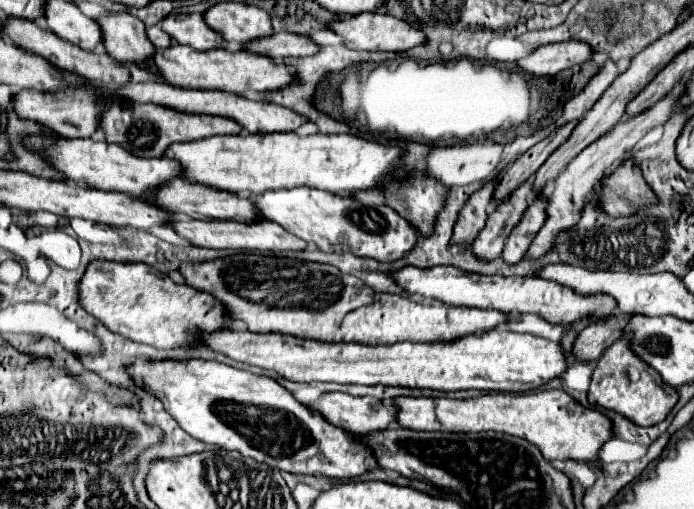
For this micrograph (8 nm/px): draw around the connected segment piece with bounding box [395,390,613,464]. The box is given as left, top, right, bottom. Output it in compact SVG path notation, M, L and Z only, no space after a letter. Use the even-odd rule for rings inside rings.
M537 390L529 394L487 394L471 400L449 398L397 398L397 420L411 430L439 432L503 432L519 436L541 450L545 460L575 460L599 464L599 448L613 436L613 424L595 408L585 408L563 390Z

